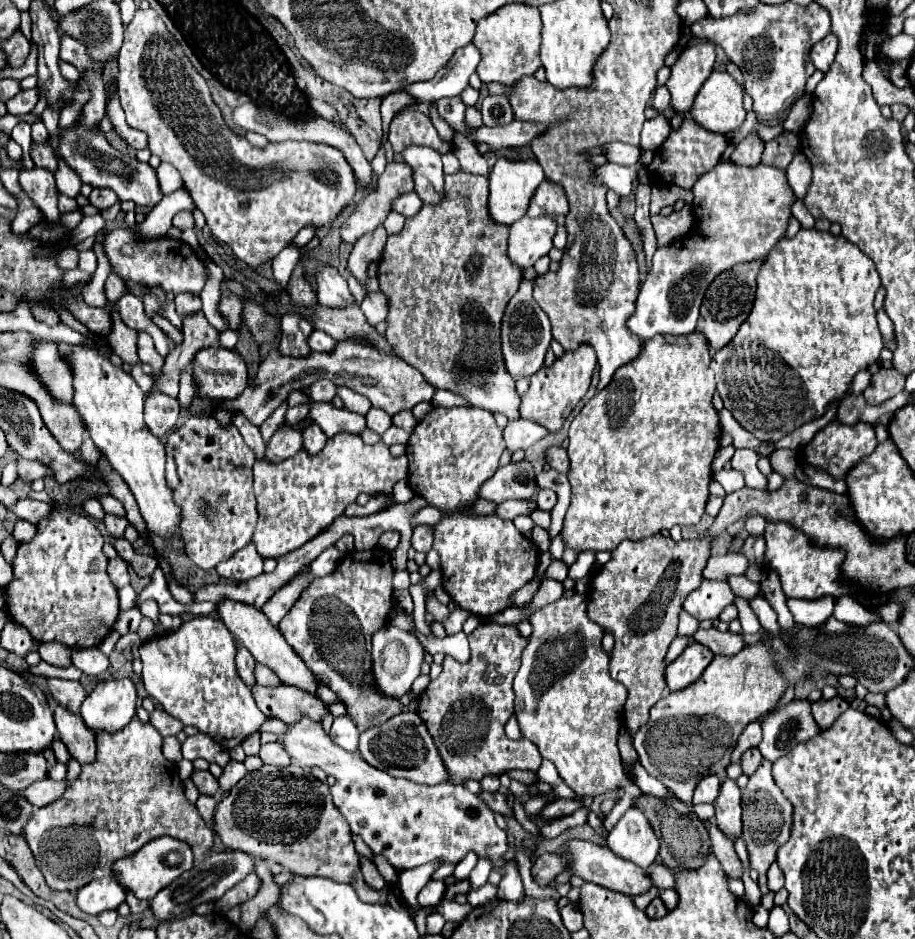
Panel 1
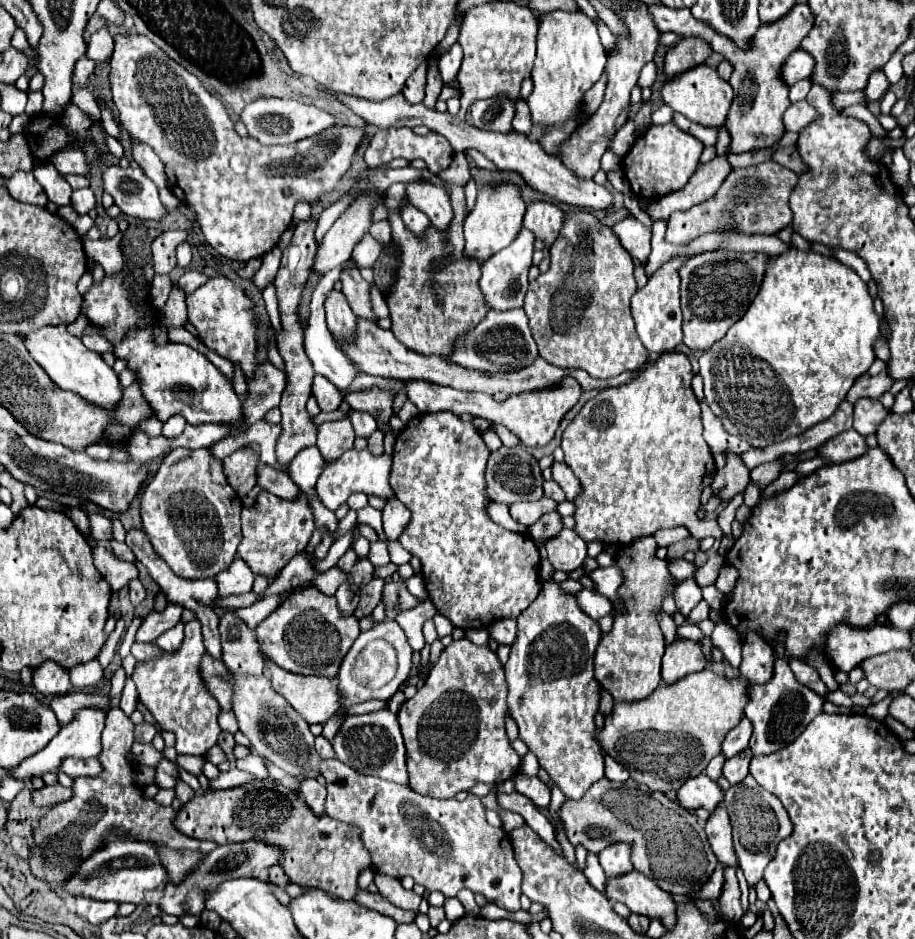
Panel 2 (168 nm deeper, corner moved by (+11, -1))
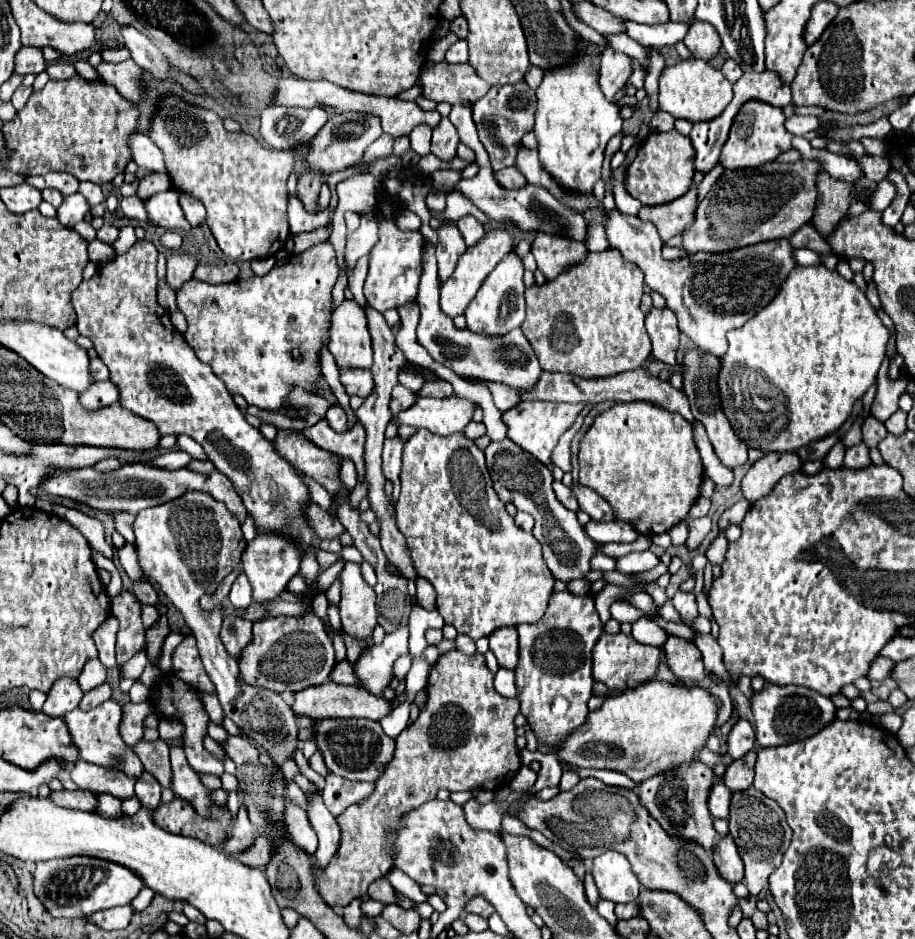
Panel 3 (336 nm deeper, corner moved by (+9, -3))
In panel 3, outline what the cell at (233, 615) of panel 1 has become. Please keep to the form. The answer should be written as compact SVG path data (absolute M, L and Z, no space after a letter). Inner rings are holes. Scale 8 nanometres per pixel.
M327 681L317 687L307 687L301 693L295 693L295 705L293 711L301 717L307 719L325 719L325 717L359 717L359 719L371 719L371 721L381 721L385 715L393 711L391 701L385 699L383 695L373 695L363 687L349 687L349 685L339 685L333 681Z

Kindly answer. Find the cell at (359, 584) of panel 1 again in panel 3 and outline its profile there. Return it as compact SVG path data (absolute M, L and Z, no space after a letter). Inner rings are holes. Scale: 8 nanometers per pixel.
M313 611L301 619L283 617L283 615L281 617L267 617L263 621L253 623L251 643L239 655L239 681L247 681L249 685L271 689L277 693L283 693L283 691L297 693L301 689L307 689L311 685L321 685L323 681L327 681L329 673L333 671L333 663L335 663L333 643L325 631L325 625L321 623L321 619Z

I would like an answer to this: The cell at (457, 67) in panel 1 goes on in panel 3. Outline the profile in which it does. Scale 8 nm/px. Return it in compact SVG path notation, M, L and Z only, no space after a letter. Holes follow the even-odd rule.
M463 39L453 43L445 53L447 63L463 63L463 61L467 61L467 57L469 57L467 55L467 41L463 41Z

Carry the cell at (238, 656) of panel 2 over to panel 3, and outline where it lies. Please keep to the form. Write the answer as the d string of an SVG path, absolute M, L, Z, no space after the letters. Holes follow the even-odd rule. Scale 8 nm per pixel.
M229 615L223 619L223 629L221 629L221 641L231 653L231 657L239 657L241 649L251 641L251 621L241 619L239 615Z

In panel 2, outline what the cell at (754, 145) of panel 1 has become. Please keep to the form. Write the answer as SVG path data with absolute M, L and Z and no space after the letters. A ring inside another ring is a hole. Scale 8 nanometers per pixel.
M715 157L713 161L699 165L699 169L693 173L693 177L683 189L651 201L649 207L651 219L667 219L671 213L679 209L689 209L697 203L707 201L727 179L731 169L733 167L727 161L727 157Z

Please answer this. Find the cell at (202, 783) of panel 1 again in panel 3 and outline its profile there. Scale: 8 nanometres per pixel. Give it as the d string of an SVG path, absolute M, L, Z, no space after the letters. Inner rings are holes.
M143 773L135 783L135 795L141 801L141 807L155 809L161 803L161 785L155 781L151 773Z

